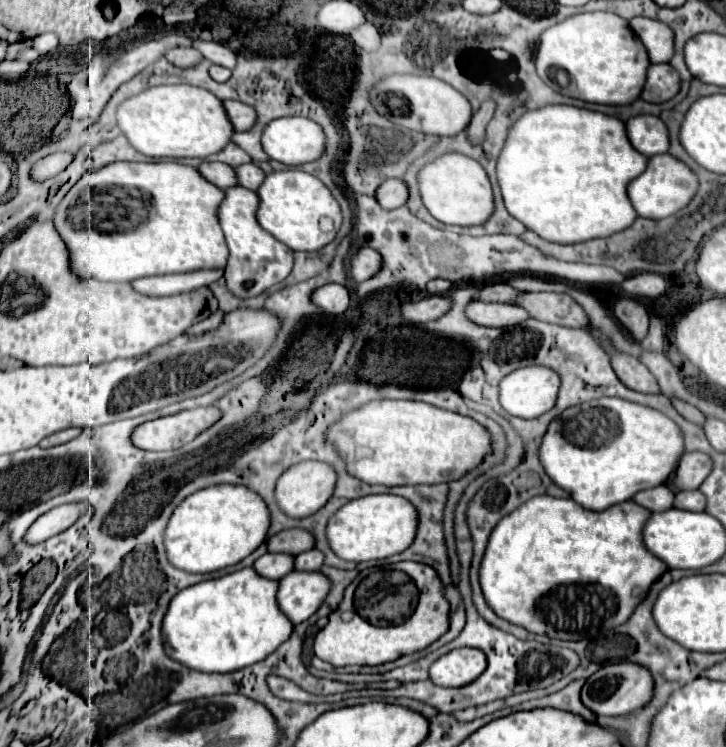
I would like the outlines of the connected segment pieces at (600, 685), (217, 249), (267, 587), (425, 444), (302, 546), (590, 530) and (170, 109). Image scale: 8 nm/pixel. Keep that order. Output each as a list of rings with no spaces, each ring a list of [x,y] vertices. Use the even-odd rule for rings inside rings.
[[[618,662],[618,664],[602,666],[602,670],[594,672],[582,688],[584,706],[590,708],[594,714],[602,714],[602,716],[624,716],[636,712],[642,706],[646,706],[652,700],[652,696],[654,696],[652,672],[646,670],[646,666],[634,662]]]
[[[114,162],[96,172],[84,174],[66,198],[60,202],[54,224],[64,242],[70,244],[70,260],[76,274],[82,278],[98,278],[104,282],[132,282],[144,276],[176,274],[194,270],[224,270],[228,246],[218,222],[218,206],[224,200],[224,190],[210,184],[194,166],[178,162]],[[102,184],[136,186],[150,198],[146,220],[138,226],[120,232],[100,232],[96,226],[74,224],[72,208],[84,190],[102,190]]]
[[[242,568],[242,570],[236,570],[236,572],[226,574],[222,578],[216,578],[216,580],[204,580],[200,584],[194,584],[192,588],[186,588],[186,590],[178,592],[176,598],[170,602],[170,608],[168,608],[166,618],[164,618],[164,646],[166,646],[166,654],[170,654],[170,658],[182,662],[184,666],[190,666],[192,670],[200,670],[200,672],[234,672],[238,668],[250,666],[252,662],[260,662],[262,658],[270,656],[282,642],[286,642],[290,638],[292,630],[294,630],[294,624],[286,618],[286,614],[278,606],[276,594],[278,594],[278,580],[264,578],[254,568]]]
[[[374,400],[350,414],[346,414],[342,420],[338,420],[338,424],[334,424],[330,430],[328,430],[328,440],[332,444],[336,444],[338,452],[344,456],[346,460],[346,466],[348,466],[348,472],[356,478],[360,478],[362,482],[366,484],[384,484],[384,486],[404,486],[404,484],[440,484],[440,482],[452,482],[452,480],[460,480],[466,472],[474,470],[488,454],[492,454],[492,436],[490,432],[478,424],[476,420],[468,418],[468,416],[462,416],[462,414],[456,414],[456,412],[448,412],[448,410],[442,410],[442,408],[436,408],[432,404],[426,404],[426,402],[412,402],[412,400]]]
[[[302,528],[282,530],[276,536],[268,538],[270,552],[286,552],[286,554],[298,556],[300,552],[306,552],[310,548],[314,548],[314,536]]]
[[[530,498],[522,508],[502,518],[490,536],[480,566],[480,584],[486,602],[490,602],[500,618],[558,640],[596,638],[598,634],[618,628],[632,616],[650,586],[668,572],[668,566],[650,554],[642,542],[642,528],[650,514],[650,510],[632,500],[602,512],[592,512],[570,498]]]
[[[190,84],[148,88],[122,102],[116,116],[130,144],[138,152],[154,158],[208,158],[224,150],[236,132],[224,102],[212,92]]]

